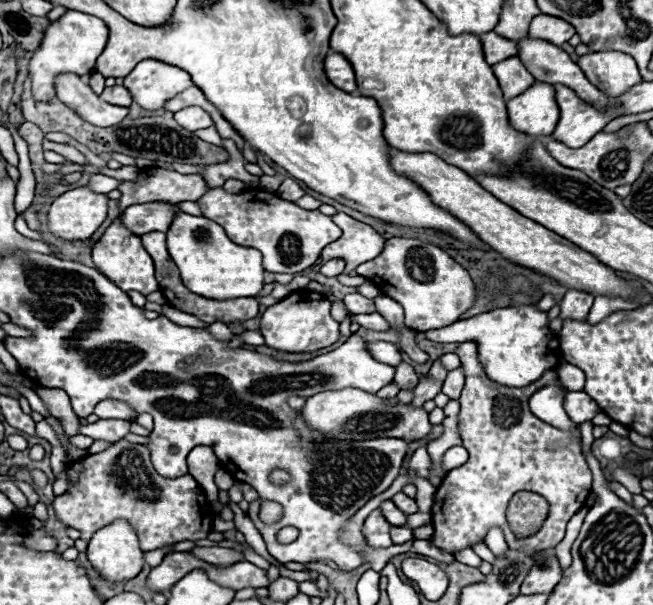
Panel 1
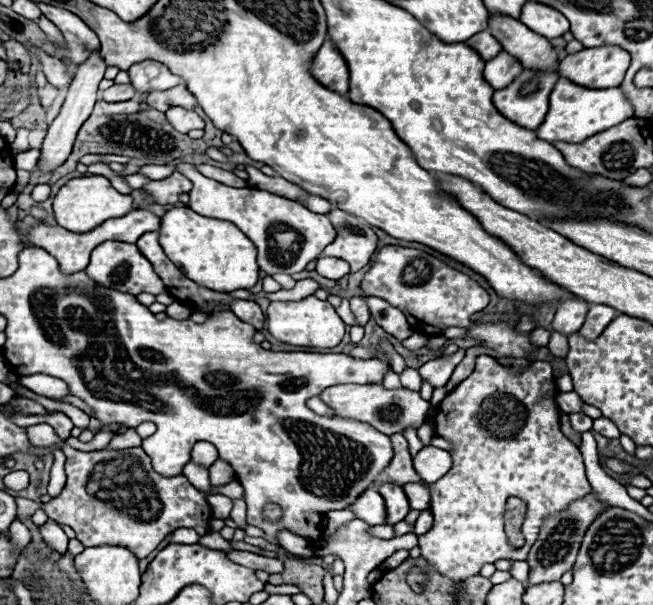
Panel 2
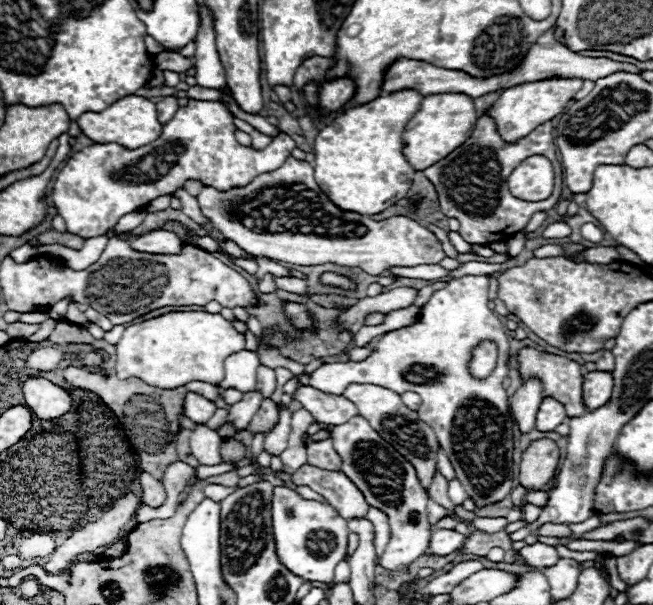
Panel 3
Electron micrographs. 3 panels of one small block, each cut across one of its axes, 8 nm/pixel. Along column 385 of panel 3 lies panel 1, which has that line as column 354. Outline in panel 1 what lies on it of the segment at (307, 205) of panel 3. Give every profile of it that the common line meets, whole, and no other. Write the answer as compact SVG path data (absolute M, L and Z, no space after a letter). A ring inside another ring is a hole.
M342 212L334 214L332 220L342 230L342 236L324 248L320 258L324 262L342 258L346 264L343 274L352 274L360 264L376 258L376 254L380 254L380 248L384 248L386 240L368 224L362 224Z

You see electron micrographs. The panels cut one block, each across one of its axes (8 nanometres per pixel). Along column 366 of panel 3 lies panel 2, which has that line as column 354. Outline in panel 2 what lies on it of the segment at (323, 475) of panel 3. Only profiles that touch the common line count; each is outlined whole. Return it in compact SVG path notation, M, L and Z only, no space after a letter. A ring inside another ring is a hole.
M368 488L360 498L350 506L350 510L356 512L356 518L368 522L370 526L386 524L386 506L384 498L378 494L376 488Z

